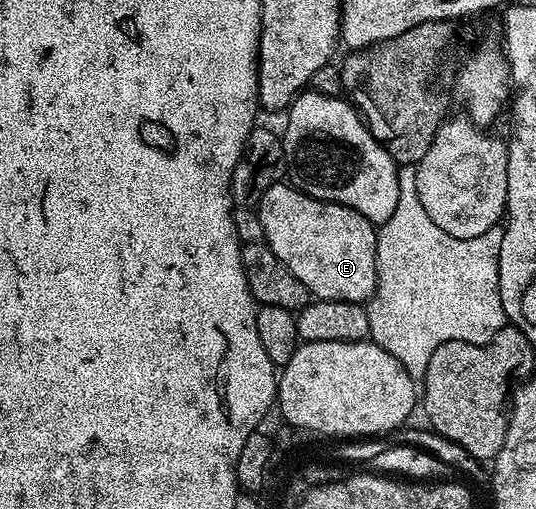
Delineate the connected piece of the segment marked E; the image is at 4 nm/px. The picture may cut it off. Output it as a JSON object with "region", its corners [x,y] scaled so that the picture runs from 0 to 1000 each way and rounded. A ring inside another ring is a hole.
{"region":[[[541,360],[500,367],[478,409],[496,479],[507,485],[515,509],[575,564],[580,585],[688,593],[705,562],[705,450],[672,415],[578,387]]]}

